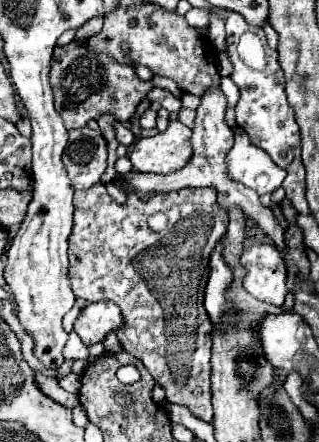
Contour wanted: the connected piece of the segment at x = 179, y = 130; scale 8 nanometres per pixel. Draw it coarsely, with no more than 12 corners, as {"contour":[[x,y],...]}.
{"contour":[[180,120],[140,138],[130,154],[138,172],[172,174],[190,160]]}

